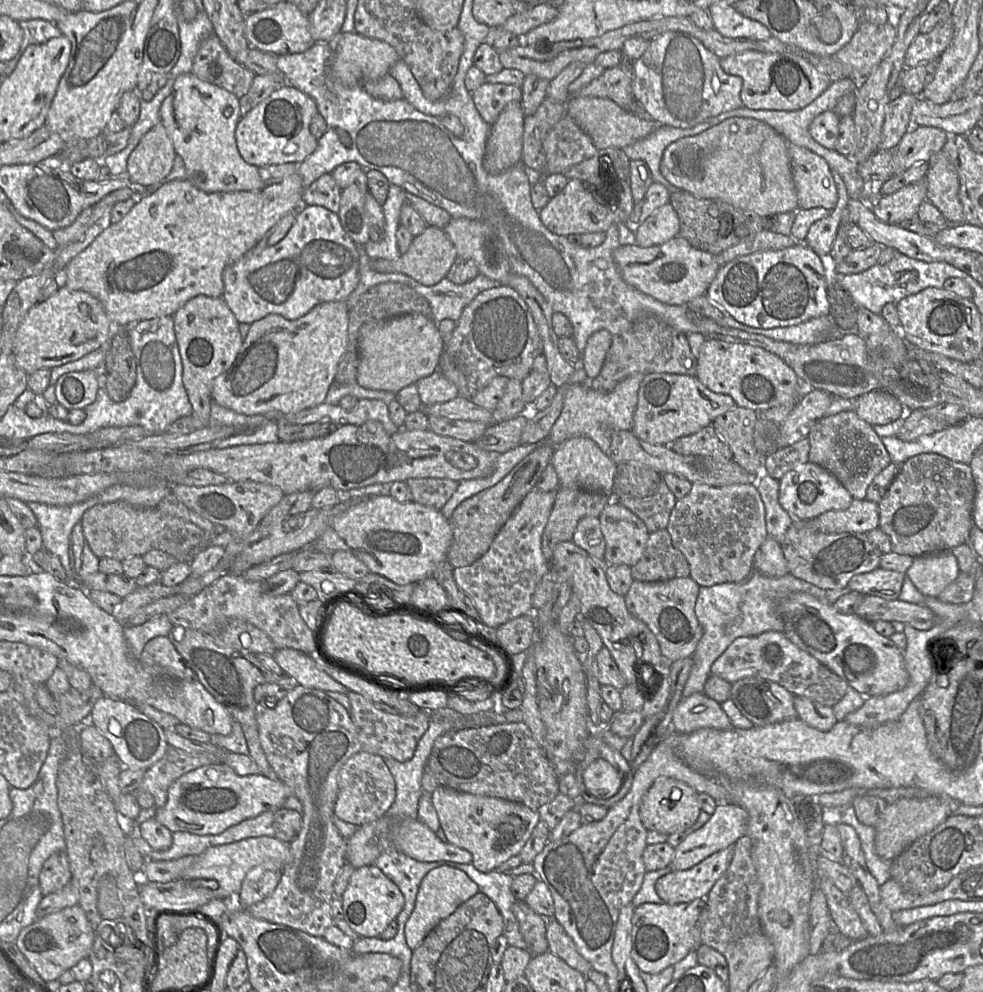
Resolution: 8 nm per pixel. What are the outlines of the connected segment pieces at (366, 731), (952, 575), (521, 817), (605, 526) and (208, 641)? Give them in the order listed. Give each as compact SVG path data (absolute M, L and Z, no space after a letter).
M348 691L347 696L351 706L350 717L356 727L363 751L398 762L406 762L413 757L417 743L429 727L430 712L421 710L416 715L408 717L394 715L377 708L354 691Z
M952 551L914 558L906 576L925 597L938 597L959 575L957 558Z
M440 785L431 797L447 842L470 852L471 864L483 873L496 870L510 857L518 855L541 820L538 811L521 803L458 792Z
M616 500L602 510L599 520L605 539L606 563L635 566L644 554L650 535L644 522Z
M178 625L173 626L168 638L183 658L186 666L193 672L194 678L241 725L248 747L248 755L257 764L260 774L271 780L279 780L268 763L259 741L254 690L260 684L278 682L281 676L264 667L256 656L247 650L217 645L212 635Z

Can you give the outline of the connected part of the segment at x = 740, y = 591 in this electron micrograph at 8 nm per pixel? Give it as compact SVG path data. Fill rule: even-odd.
M753 572L742 582L700 587L694 610L703 629L703 635L692 656L693 665L682 698L703 692L705 682L711 676L712 664L735 639L757 636L768 631L784 632L784 623L776 611L776 606L790 594L798 592L825 601L825 590L795 578L789 573L782 577L769 577Z

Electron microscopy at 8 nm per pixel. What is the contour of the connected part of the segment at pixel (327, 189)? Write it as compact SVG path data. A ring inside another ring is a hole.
M332 173L319 177L303 192L303 205L318 205L338 213L342 190L337 185Z

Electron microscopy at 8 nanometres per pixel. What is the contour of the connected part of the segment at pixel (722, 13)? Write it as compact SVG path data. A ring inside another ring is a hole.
M713 4L708 9L714 29L724 37L768 40L772 36L764 25L742 16L734 6Z

